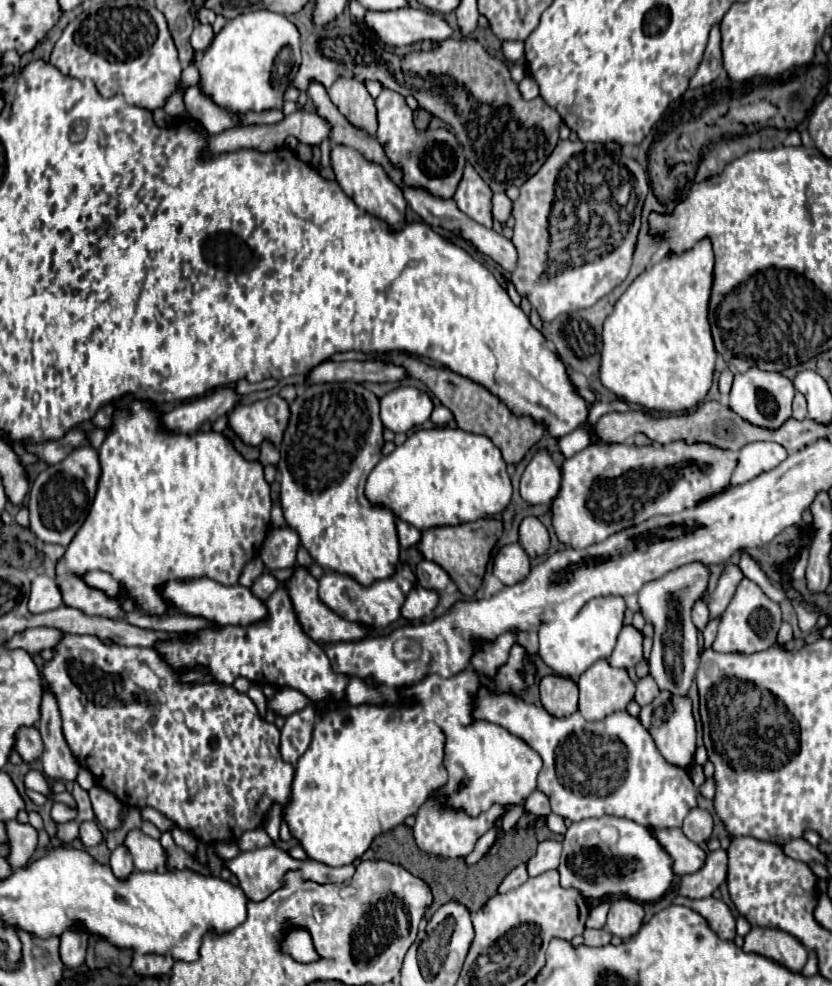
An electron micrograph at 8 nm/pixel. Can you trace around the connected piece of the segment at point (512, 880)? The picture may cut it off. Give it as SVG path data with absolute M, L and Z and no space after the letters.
M521 863L521 865L517 865L517 867L503 879L503 883L501 883L501 887L499 887L499 893L505 893L505 891L515 889L515 887L519 887L521 883L525 883L527 879L529 879L529 875L527 875L527 865Z

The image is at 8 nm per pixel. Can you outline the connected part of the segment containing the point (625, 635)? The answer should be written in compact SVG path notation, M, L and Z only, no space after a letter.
M623 625L617 645L609 655L611 667L635 667L643 659L643 635L633 625Z

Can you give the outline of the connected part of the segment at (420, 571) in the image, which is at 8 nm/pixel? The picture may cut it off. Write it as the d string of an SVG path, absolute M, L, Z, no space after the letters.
M419 561L417 567L415 567L415 577L417 577L417 583L425 589L433 589L433 591L441 591L445 589L445 585L449 583L449 575L433 561Z

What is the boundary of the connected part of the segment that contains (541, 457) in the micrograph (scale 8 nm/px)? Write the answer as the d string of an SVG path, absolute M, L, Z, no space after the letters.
M547 451L535 453L521 477L521 497L527 503L551 503L559 493L561 471Z

